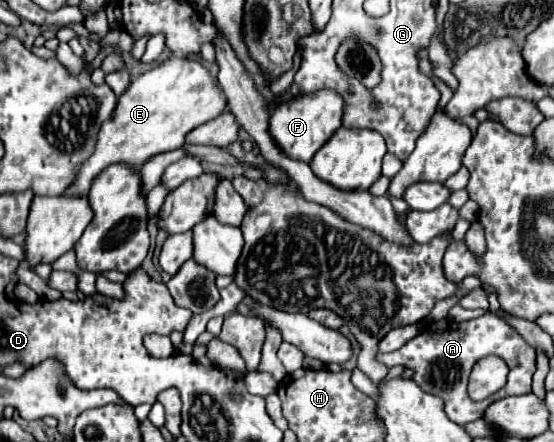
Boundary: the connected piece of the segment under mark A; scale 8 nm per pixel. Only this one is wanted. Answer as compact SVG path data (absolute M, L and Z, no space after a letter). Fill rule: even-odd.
M486 311L478 319L470 319L464 323L456 323L450 319L434 321L424 331L420 331L416 337L412 337L404 347L392 353L378 353L376 359L384 363L388 369L396 365L412 369L414 371L412 381L422 391L440 397L444 401L446 415L458 425L466 425L470 421L480 419L484 409L492 401L498 401L508 395L530 393L532 375L536 371L536 351L530 349L530 345L526 345L526 341L522 341L522 337L518 337L518 333L514 333L514 329L506 325L506 321L502 321L498 315L490 311ZM488 355L498 355L500 359L506 361L510 369L508 381L502 389L498 389L494 395L486 397L484 401L472 401L468 395L468 379L470 379L472 367L478 359L488 357Z

